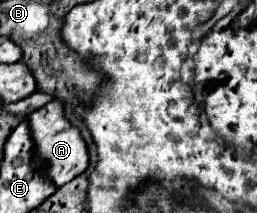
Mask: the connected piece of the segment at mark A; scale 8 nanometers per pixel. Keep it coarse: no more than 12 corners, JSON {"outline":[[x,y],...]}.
{"outline":[[50,101],[26,117],[32,169],[60,187],[88,165],[86,143]]}

